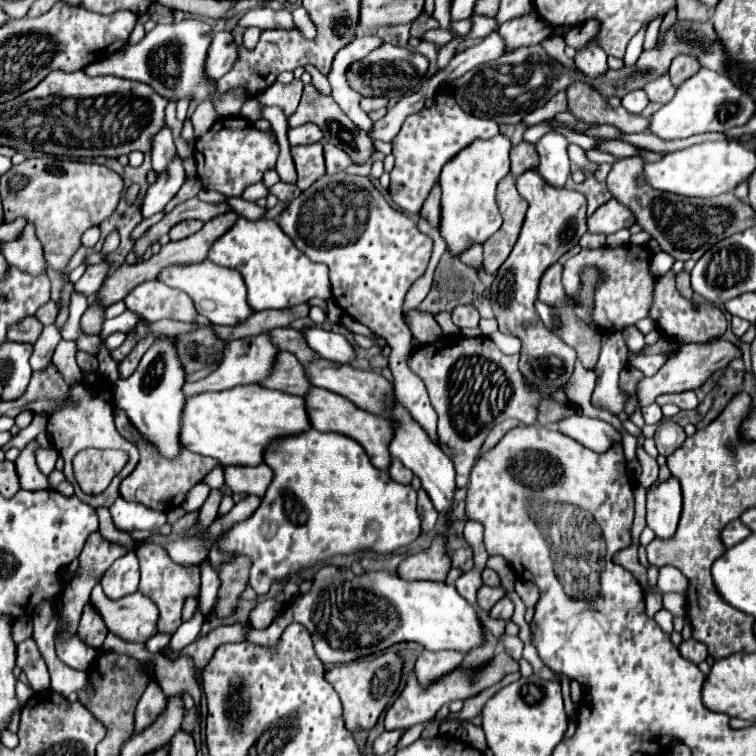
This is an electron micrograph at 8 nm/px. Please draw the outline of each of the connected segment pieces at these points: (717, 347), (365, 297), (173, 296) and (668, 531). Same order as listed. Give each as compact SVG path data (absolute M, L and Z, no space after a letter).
M716 339L714 343L690 343L690 345L680 345L680 351L676 357L672 357L668 363L662 365L662 369L654 377L644 377L638 385L638 397L640 405L648 405L646 399L656 399L660 393L680 393L688 389L698 389L714 371L720 371L728 367L730 361L740 359L742 351L738 345L726 341L726 339Z
M346 173L324 175L310 189L302 191L282 213L280 227L310 261L328 265L332 297L338 307L384 337L392 347L390 371L394 375L396 397L426 435L440 445L436 435L436 411L430 405L426 387L404 363L412 347L412 335L402 321L406 293L414 281L426 273L432 239L420 233L410 217L394 211L368 177L352 177Z
M148 281L138 285L126 299L130 311L140 313L148 321L156 319L176 319L176 321L194 321L198 317L196 305L184 291L172 289L160 281Z
M670 477L662 481L656 489L648 491L648 527L658 539L670 539L676 533L680 513L682 513L682 493L680 483Z

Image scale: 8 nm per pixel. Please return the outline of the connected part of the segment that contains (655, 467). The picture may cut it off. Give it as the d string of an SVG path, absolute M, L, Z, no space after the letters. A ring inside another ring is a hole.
M637 446L636 457L641 467L638 483L644 488L648 488L658 480L659 465L657 460L650 457L642 447Z

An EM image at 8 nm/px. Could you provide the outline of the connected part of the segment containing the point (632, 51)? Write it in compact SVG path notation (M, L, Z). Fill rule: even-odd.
M640 31L632 39L632 43L628 43L628 49L626 49L626 55L624 55L624 65L626 67L630 67L640 57L640 53L642 53L642 41L644 41L644 31Z

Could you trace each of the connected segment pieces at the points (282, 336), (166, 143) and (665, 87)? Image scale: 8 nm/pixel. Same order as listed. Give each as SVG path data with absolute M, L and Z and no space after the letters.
M280 327L280 329L272 329L270 333L272 333L272 339L274 339L276 347L282 349L282 351L294 353L300 363L308 363L308 359L318 357L318 355L308 347L302 331L296 331L296 329L290 329L290 327Z
M164 127L158 135L156 141L152 145L152 169L154 171L164 171L168 167L168 161L172 161L172 157L176 157L176 147L174 147L174 139L168 127Z
M660 75L660 79L652 79L650 83L644 85L644 93L648 95L650 101L656 103L668 103L674 97L674 85L670 81L670 75Z

